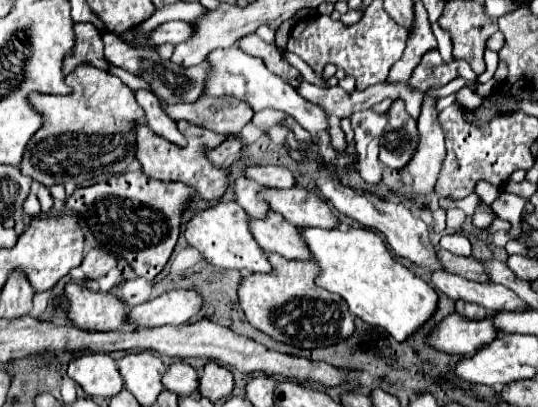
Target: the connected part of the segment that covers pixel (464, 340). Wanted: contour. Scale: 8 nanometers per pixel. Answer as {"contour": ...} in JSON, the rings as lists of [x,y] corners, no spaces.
{"contour":[[[453,313],[437,325],[437,329],[429,335],[429,343],[435,349],[443,349],[445,353],[473,355],[481,347],[495,341],[499,333],[501,331],[495,327],[491,317],[473,321]]]}

